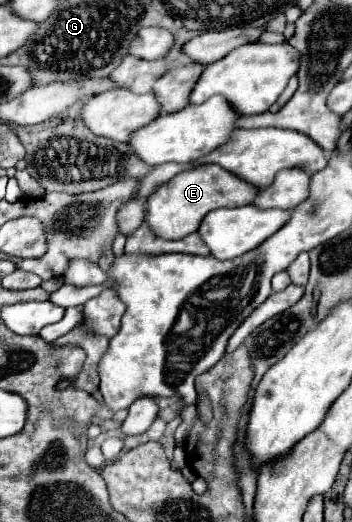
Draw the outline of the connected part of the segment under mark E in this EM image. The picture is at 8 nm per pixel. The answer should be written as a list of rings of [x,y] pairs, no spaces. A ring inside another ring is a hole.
[[[194,166],[194,170],[184,170],[176,174],[166,186],[160,186],[146,202],[146,222],[156,236],[166,240],[178,240],[198,230],[202,218],[216,208],[234,208],[252,204],[258,196],[258,188],[242,178],[234,178],[228,170],[220,166]]]

